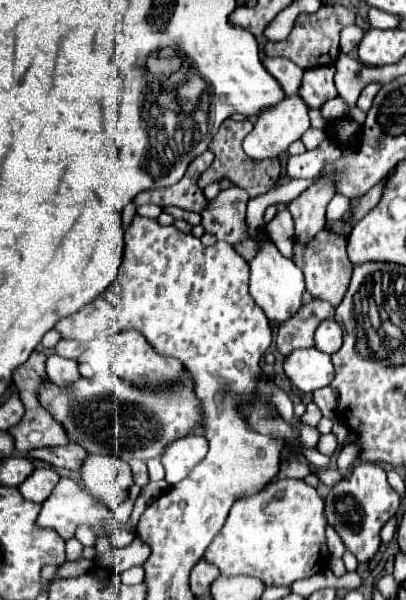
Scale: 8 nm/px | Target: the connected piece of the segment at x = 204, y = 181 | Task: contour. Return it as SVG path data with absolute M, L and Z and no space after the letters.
M224 120L224 124L220 126L220 130L218 130L218 134L214 136L214 140L212 140L212 144L210 144L210 150L214 152L214 156L216 156L216 160L212 162L212 166L200 176L200 180L198 180L198 186L200 188L206 188L210 182L214 182L214 180L232 180L236 186L240 186L240 188L244 188L248 194L250 194L250 198L254 198L254 196L260 196L260 194L264 194L264 192L268 192L268 190L272 190L274 188L274 184L276 184L276 180L280 178L280 160L278 158L272 158L272 160L252 160L252 158L248 158L246 154L244 154L244 150L242 150L242 140L246 138L246 134L252 130L252 122L248 122L248 120L242 120L242 122L234 122L234 120Z

